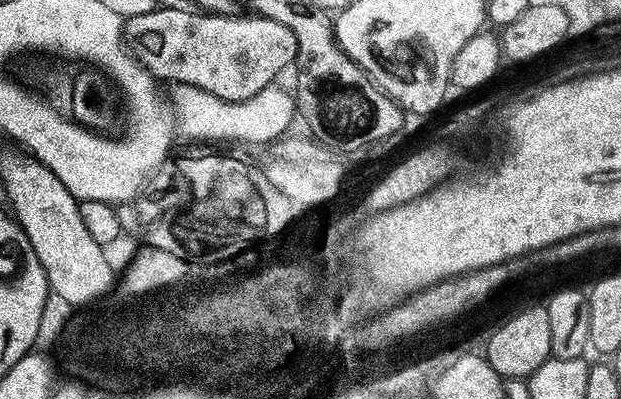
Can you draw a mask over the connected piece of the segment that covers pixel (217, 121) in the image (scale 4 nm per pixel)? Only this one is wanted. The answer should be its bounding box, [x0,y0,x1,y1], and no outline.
[169,83,294,143]

